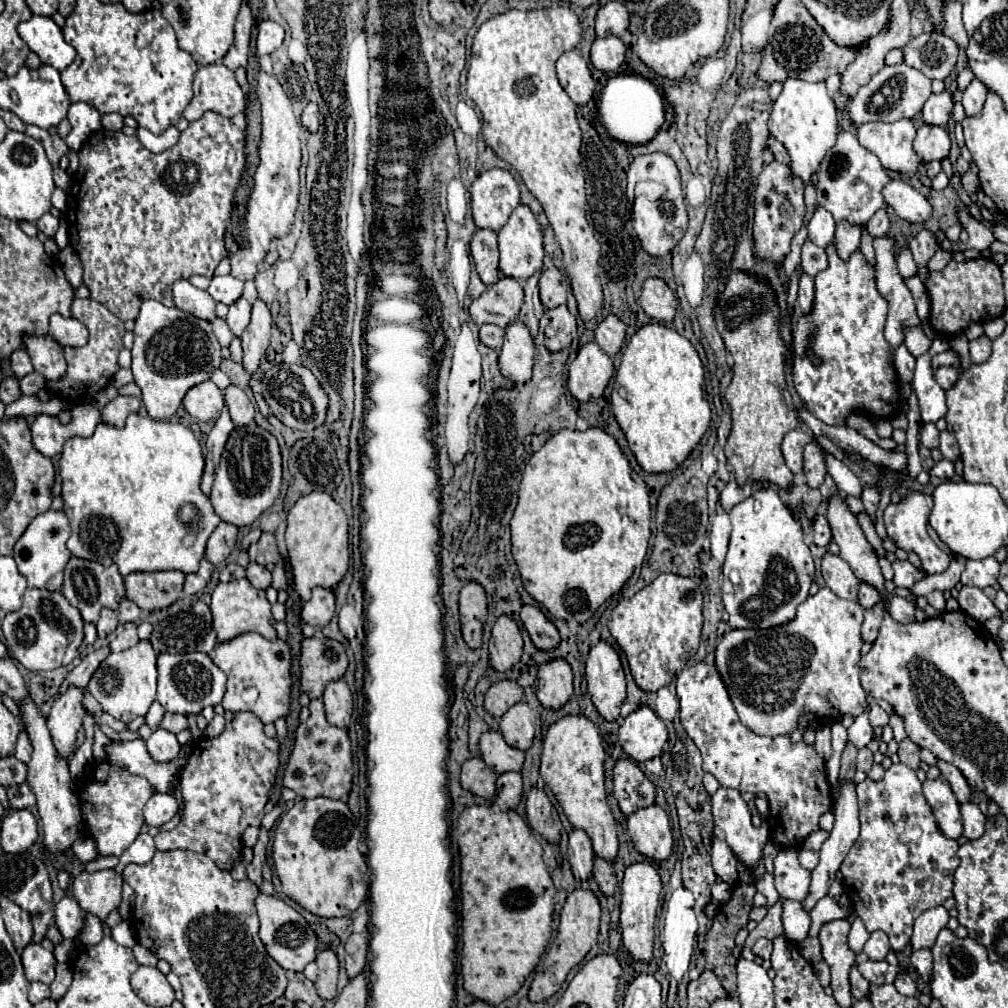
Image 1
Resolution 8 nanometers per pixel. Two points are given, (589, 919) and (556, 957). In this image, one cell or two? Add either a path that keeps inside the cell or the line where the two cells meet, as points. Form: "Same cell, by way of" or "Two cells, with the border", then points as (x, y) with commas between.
Same cell, by way of (572, 939)

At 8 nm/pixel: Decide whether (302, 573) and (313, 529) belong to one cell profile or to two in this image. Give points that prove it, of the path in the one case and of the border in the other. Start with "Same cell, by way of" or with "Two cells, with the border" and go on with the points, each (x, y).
Same cell, by way of (315, 551)

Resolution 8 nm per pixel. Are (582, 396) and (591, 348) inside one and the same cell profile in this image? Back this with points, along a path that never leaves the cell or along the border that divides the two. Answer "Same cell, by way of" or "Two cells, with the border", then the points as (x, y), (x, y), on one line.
Same cell, by way of (593, 377)

